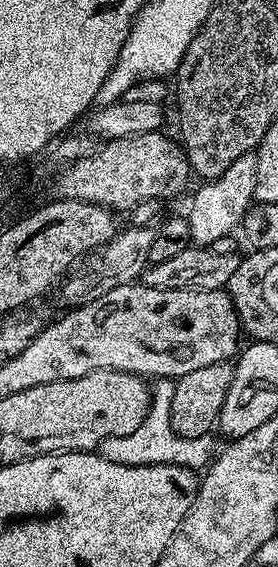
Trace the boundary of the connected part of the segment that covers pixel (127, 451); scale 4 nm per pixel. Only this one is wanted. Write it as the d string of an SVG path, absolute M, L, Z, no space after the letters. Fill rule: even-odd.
M158 378L153 381L150 393L150 409L140 422L140 427L132 430L132 434L113 436L100 446L100 455L108 458L108 462L116 462L120 466L148 466L149 464L175 464L185 468L202 470L209 465L216 455L214 436L184 438L172 428L170 409L175 381L170 378Z

